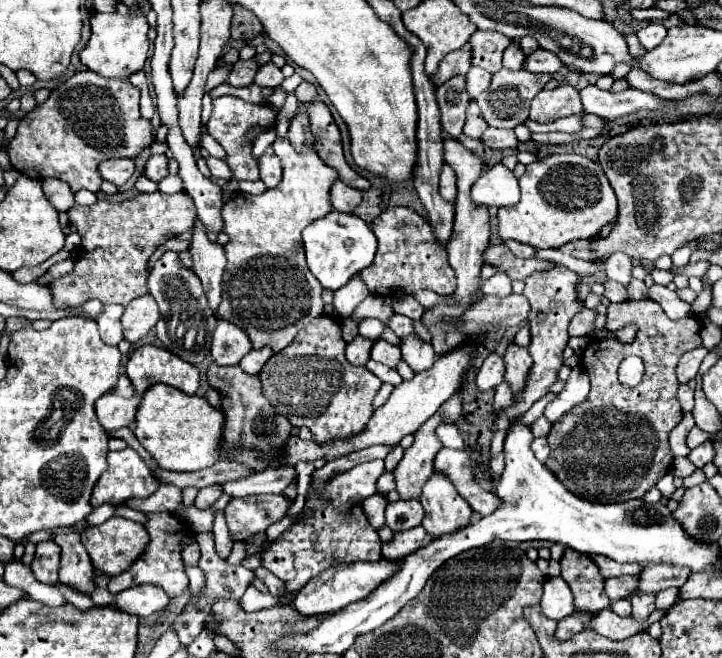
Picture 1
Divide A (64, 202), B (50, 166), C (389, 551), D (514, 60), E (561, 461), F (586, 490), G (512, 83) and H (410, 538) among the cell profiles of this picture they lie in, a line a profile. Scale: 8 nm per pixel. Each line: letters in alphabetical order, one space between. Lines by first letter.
A
B
C H
D
E F
G

